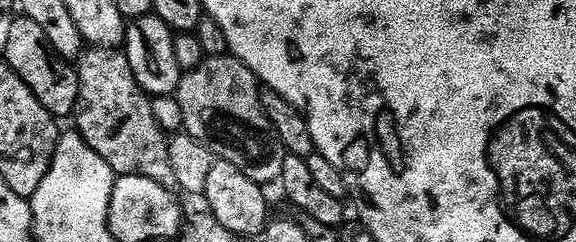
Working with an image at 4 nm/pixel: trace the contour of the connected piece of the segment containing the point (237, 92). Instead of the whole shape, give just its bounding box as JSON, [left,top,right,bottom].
[177,55,287,185]

